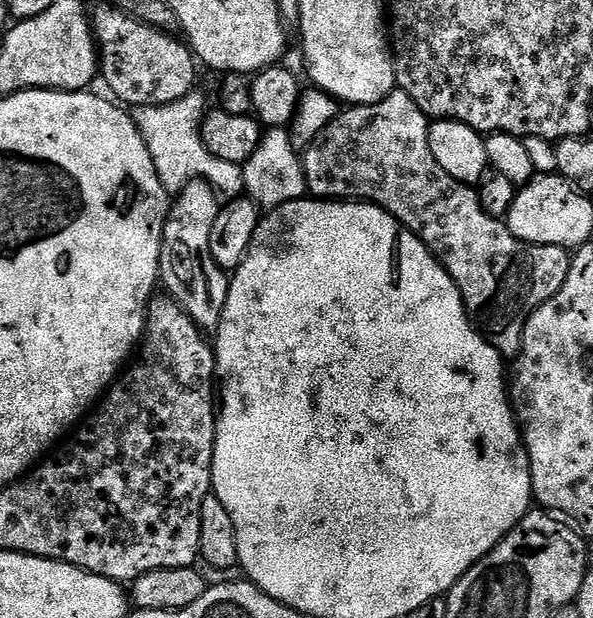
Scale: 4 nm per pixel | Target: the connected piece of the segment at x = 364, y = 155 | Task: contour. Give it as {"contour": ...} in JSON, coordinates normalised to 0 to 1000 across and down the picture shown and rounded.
{"contour":[[[668,144],[654,157],[648,157],[648,163],[629,167],[629,170],[590,170],[582,175],[558,199],[550,210],[530,227],[521,239],[523,252],[514,252],[516,267],[516,307],[528,320],[546,322],[551,325],[609,325],[614,328],[631,328],[641,338],[648,338],[661,350],[669,361],[680,361],[690,374],[722,401],[728,411],[739,417],[739,426],[762,448],[762,455],[769,461],[769,468],[776,468],[776,481],[786,495],[786,506],[793,511],[793,521],[815,542],[828,558],[848,578],[872,576],[877,558],[880,557],[880,540],[884,539],[884,526],[894,518],[894,508],[911,494],[917,494],[917,487],[924,487],[944,468],[944,461],[951,461],[951,455],[958,448],[958,435],[965,417],[963,408],[953,400],[933,400],[931,396],[904,396],[902,393],[885,393],[872,387],[860,372],[853,369],[852,359],[845,354],[831,354],[823,345],[816,345],[816,338],[806,324],[806,311],[798,301],[774,299],[766,294],[762,286],[755,286],[755,280],[749,280],[749,273],[742,267],[742,261],[735,261],[735,248],[728,248],[728,235],[725,233],[725,202],[727,194],[702,170],[702,163],[695,163],[695,157],[688,157],[676,144]]]}

